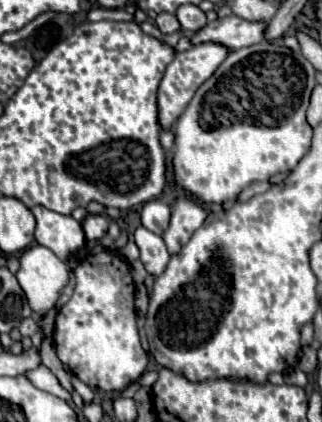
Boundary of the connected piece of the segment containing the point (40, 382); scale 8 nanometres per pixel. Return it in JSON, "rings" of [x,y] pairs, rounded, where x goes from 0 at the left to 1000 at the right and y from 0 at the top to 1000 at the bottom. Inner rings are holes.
{"rings":[[[127,863],[115,877],[84,882],[84,896],[90,896],[115,919],[127,919],[127,924],[140,924],[140,929],[152,929],[152,934],[183,938],[183,943],[196,943],[202,953],[220,953],[220,929],[208,929],[208,924],[183,910],[183,900],[165,891],[165,882],[158,882],[146,867]]]}

